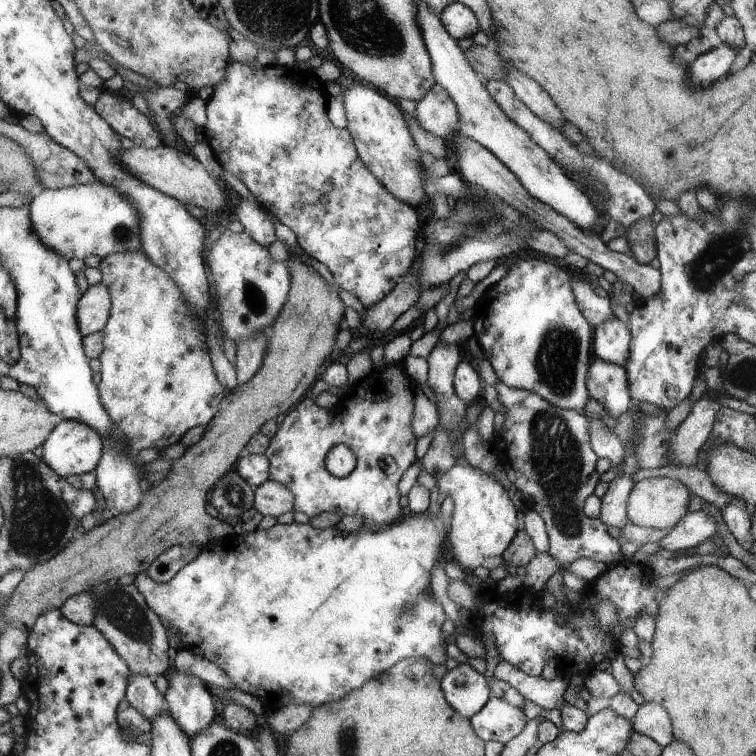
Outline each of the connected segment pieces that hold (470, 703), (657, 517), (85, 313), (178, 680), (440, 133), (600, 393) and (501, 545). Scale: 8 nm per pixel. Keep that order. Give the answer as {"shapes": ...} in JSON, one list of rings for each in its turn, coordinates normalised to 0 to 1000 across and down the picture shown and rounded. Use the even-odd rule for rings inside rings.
{"shapes":[[[[607,877],[590,889],[585,902],[591,929],[616,950],[623,951],[647,927],[643,896],[632,892],[620,877]]],[[[886,631],[852,632],[839,639],[829,661],[829,683],[833,692],[854,698],[889,698],[910,679],[915,651],[898,635]]],[[[138,374],[118,378],[104,399],[104,433],[111,446],[135,439],[147,410],[146,381]]],[[[228,886],[222,890],[224,907],[217,918],[221,940],[233,951],[243,971],[265,971],[275,963],[286,947],[283,921],[275,915],[272,905],[265,897]]],[[[579,110],[553,134],[545,152],[563,175],[579,183],[590,184],[608,169],[607,143],[593,120]]],[[[788,474],[778,484],[776,512],[782,526],[791,529],[810,553],[833,542],[833,507],[824,484]]],[[[603,612],[578,632],[573,651],[574,661],[583,663],[597,656],[601,663],[601,677],[595,690],[594,730],[598,742],[603,743],[615,757],[624,757],[632,749],[649,755],[668,747],[665,731],[685,704],[685,677],[667,648],[665,635],[653,635],[632,619],[611,616]]]]}

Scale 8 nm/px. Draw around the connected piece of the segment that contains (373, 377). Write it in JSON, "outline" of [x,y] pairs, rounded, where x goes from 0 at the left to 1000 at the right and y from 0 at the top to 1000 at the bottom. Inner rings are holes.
{"outline":[[[507,475],[504,484],[492,484],[481,500],[462,512],[443,538],[426,540],[409,524],[396,532],[378,553],[369,556],[368,571],[358,578],[349,602],[357,607],[357,635],[374,639],[390,655],[392,677],[402,677],[410,687],[426,677],[471,683],[484,698],[513,696],[534,688],[532,672],[526,667],[529,632],[537,627],[534,622],[542,620],[542,614],[553,607],[548,601],[550,577],[542,566],[549,538],[548,521],[542,516],[542,500],[529,484],[534,484],[532,478],[516,480]],[[447,587],[456,587],[471,603],[470,620],[456,631],[442,630],[431,622],[431,602]]]}

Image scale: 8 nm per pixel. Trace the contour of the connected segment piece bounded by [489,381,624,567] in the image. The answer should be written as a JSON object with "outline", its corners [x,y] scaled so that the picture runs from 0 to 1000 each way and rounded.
{"outline":[[[656,505],[656,515],[659,529],[669,541],[669,549],[661,574],[647,583],[648,593],[668,622],[668,638],[683,643],[683,648],[688,648],[696,659],[700,659],[698,672],[712,677],[721,690],[728,720],[725,733],[742,749],[757,746],[767,738],[783,738],[783,741],[799,743],[802,750],[820,746],[825,739],[820,730],[821,720],[807,709],[802,693],[792,685],[778,685],[771,675],[776,659],[786,651],[788,638],[794,635],[786,622],[786,614],[791,606],[782,589],[778,553],[762,542],[743,542],[713,521],[669,511],[667,505]]]}

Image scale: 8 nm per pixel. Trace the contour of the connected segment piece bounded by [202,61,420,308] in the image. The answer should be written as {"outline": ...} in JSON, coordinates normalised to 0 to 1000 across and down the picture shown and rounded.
{"outline":[[[304,81],[300,87],[300,98],[296,107],[288,108],[282,115],[282,124],[272,132],[274,160],[267,169],[270,185],[279,194],[282,204],[287,209],[291,220],[310,230],[323,246],[339,262],[343,270],[357,283],[362,283],[373,296],[381,299],[392,310],[393,321],[399,332],[407,339],[418,341],[426,347],[442,365],[447,378],[466,392],[471,392],[480,405],[489,407],[500,402],[511,389],[524,381],[524,377],[533,369],[533,365],[542,358],[548,344],[550,343],[553,327],[553,310],[556,310],[556,294],[553,283],[545,272],[529,267],[522,257],[512,250],[512,246],[475,208],[474,198],[468,198],[468,180],[460,169],[444,169],[437,156],[431,153],[431,114],[423,108],[419,101],[415,101],[415,116],[413,116],[413,95],[410,93],[397,93],[388,87],[376,87],[362,85],[348,90],[331,90],[329,86],[317,85],[317,82]]]}

